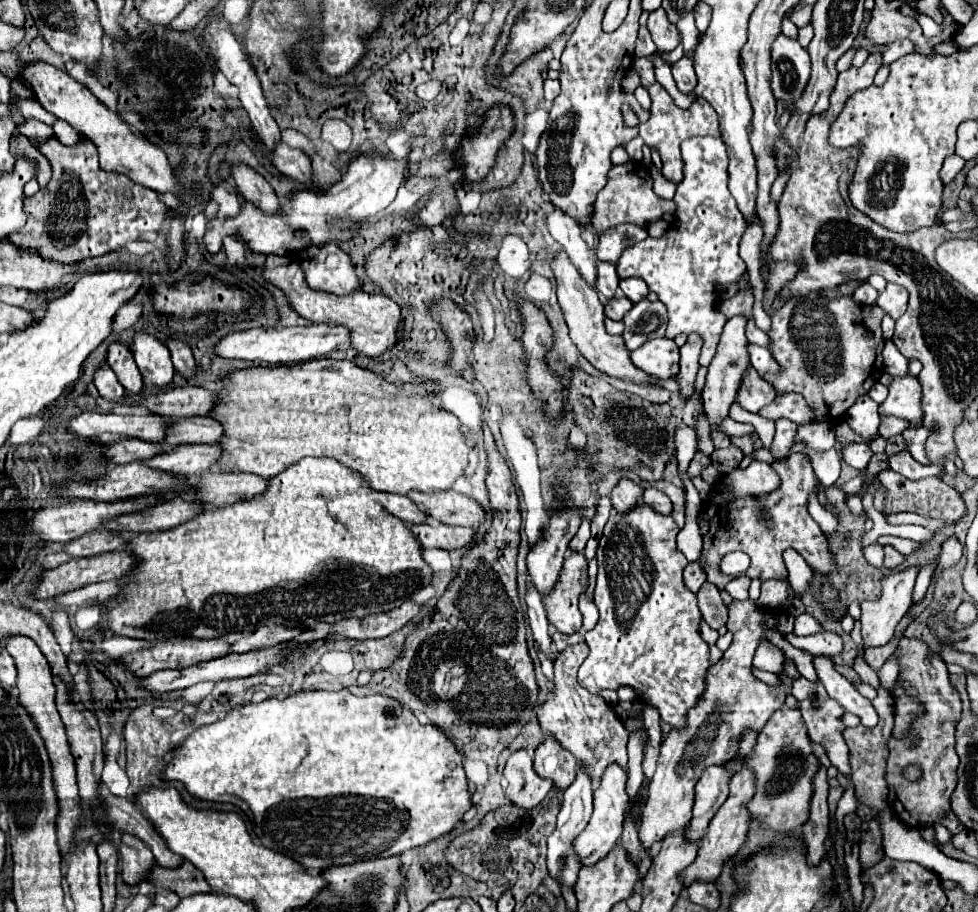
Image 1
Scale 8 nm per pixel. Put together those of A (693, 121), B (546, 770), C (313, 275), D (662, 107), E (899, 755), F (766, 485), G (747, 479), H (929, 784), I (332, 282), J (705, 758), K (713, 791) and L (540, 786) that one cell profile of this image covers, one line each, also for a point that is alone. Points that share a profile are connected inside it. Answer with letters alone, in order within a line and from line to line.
A D
B
C I
E H
F G
J
K
L

